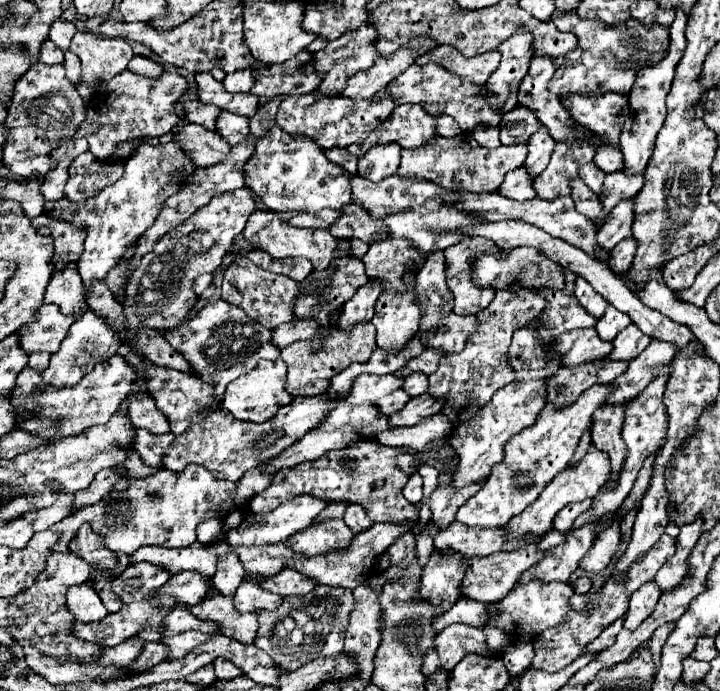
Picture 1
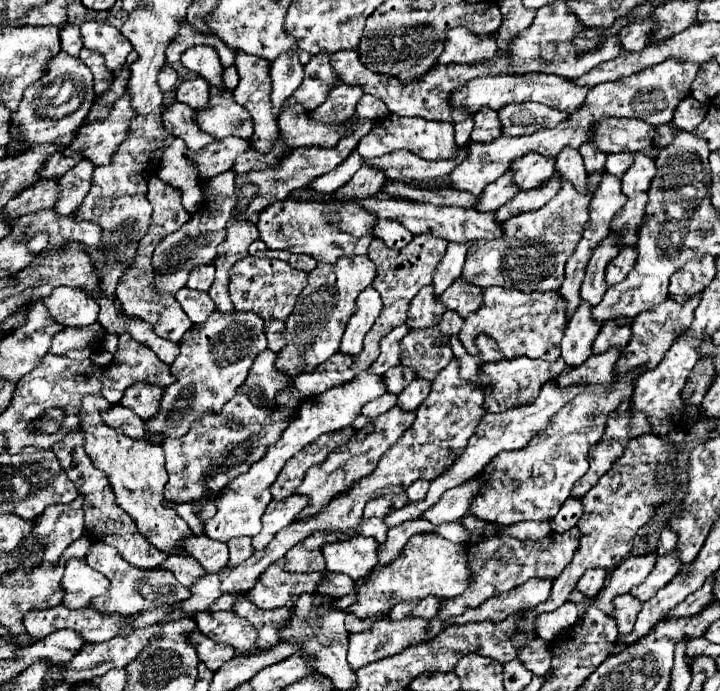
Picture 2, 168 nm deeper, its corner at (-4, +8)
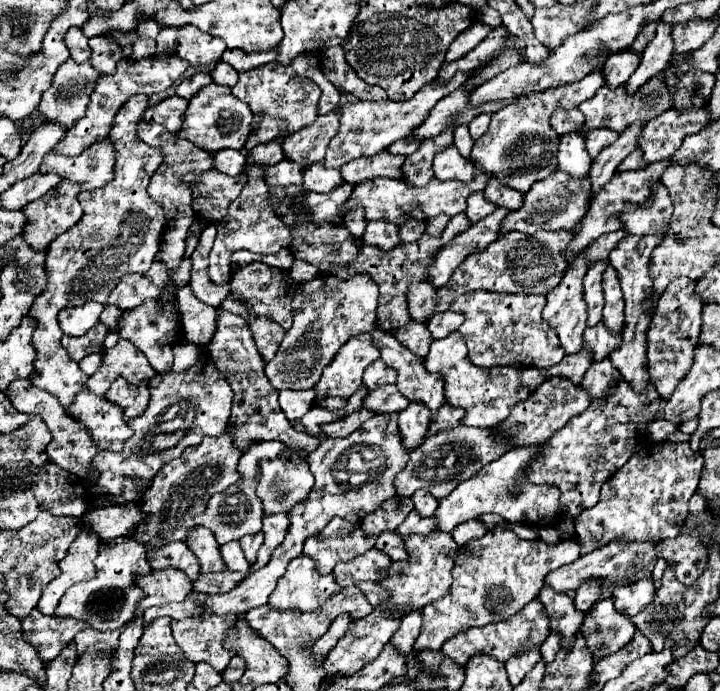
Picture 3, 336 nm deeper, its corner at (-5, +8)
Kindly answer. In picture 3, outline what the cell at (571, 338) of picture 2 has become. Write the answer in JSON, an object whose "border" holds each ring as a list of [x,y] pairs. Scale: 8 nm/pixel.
{"border":[[[582,348],[580,352],[574,352],[574,354],[568,354],[560,364],[556,364],[554,368],[548,368],[546,370],[546,376],[548,378],[554,378],[554,376],[566,376],[570,380],[574,380],[574,384],[580,384],[586,368],[590,366],[590,360],[592,360],[592,354],[588,348]]]}

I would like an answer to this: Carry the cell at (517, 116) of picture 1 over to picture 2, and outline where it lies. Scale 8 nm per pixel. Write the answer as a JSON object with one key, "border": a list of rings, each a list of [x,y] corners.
{"border":[[[537,102],[509,104],[499,112],[503,134],[509,134],[509,136],[531,134],[537,128],[553,128],[559,122],[563,122],[567,116],[569,116],[569,112],[541,106]]]}

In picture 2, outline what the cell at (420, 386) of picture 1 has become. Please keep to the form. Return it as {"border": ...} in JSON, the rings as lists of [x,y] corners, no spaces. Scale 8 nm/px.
{"border":[[[417,378],[417,380],[413,380],[413,382],[397,396],[397,406],[399,406],[401,410],[405,410],[405,412],[417,410],[417,408],[425,402],[425,398],[429,396],[429,392],[431,392],[431,384],[429,384],[427,380]]]}

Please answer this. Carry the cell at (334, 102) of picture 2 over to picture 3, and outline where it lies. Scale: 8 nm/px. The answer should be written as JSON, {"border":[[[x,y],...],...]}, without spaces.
{"border":[[[336,104],[336,108],[330,110],[328,114],[320,114],[314,124],[290,134],[282,144],[286,158],[300,164],[322,160],[328,142],[338,132],[338,126],[340,126],[340,104]]]}

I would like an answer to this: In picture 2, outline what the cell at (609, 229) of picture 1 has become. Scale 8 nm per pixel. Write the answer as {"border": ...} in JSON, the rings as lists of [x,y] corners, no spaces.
{"border":[[[609,234],[599,248],[593,250],[593,256],[587,264],[587,274],[581,286],[581,300],[585,300],[587,304],[597,306],[603,300],[603,294],[607,290],[605,284],[605,268],[607,264],[619,254],[619,246],[615,244],[615,236]]]}

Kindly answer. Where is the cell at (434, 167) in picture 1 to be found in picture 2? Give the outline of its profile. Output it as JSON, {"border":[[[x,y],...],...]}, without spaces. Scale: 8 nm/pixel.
{"border":[[[467,148],[457,150],[457,158],[453,160],[439,160],[439,162],[427,162],[419,158],[413,152],[391,152],[389,156],[365,160],[361,158],[363,164],[369,164],[373,168],[381,168],[385,172],[387,180],[397,180],[397,182],[429,182],[433,178],[443,178],[447,176],[467,154]]]}

